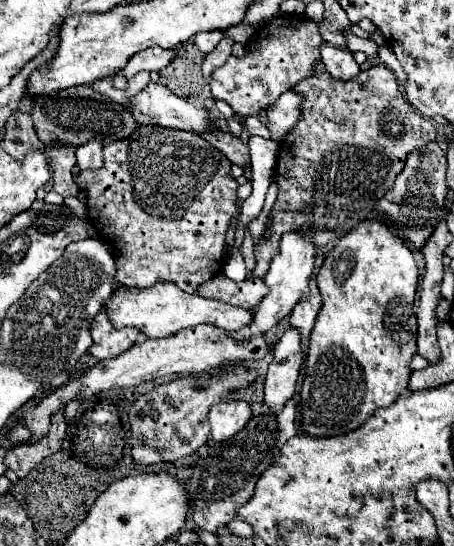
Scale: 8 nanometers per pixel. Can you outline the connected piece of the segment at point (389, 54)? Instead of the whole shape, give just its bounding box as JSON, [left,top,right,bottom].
[378,45,407,84]

